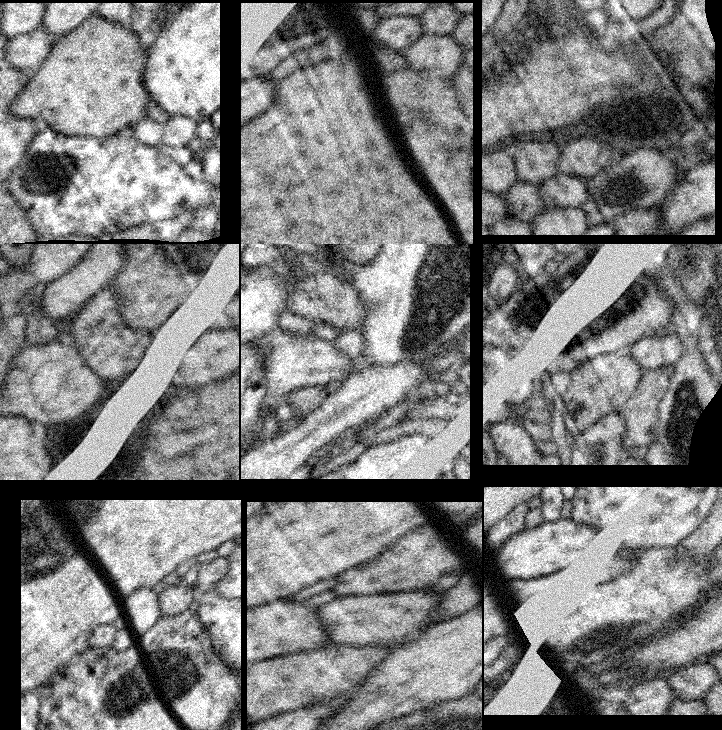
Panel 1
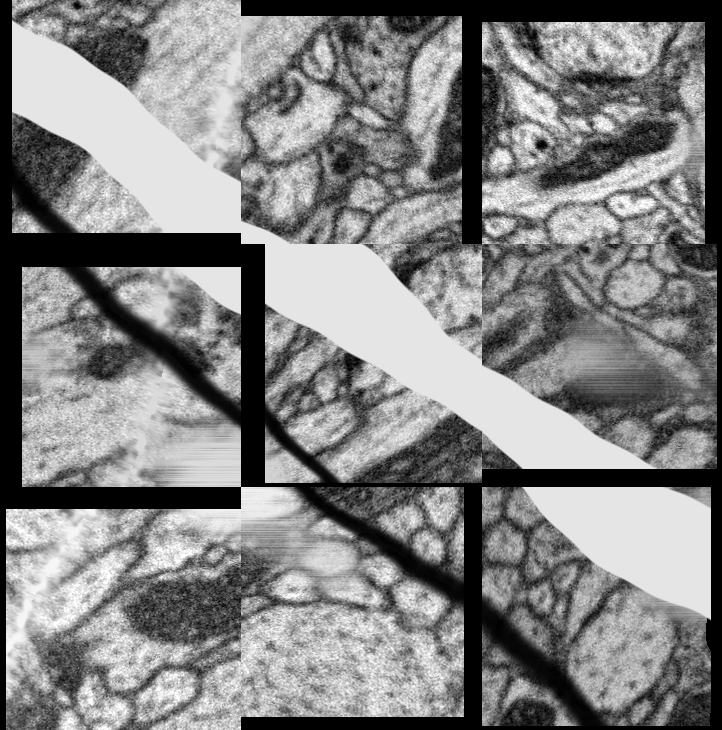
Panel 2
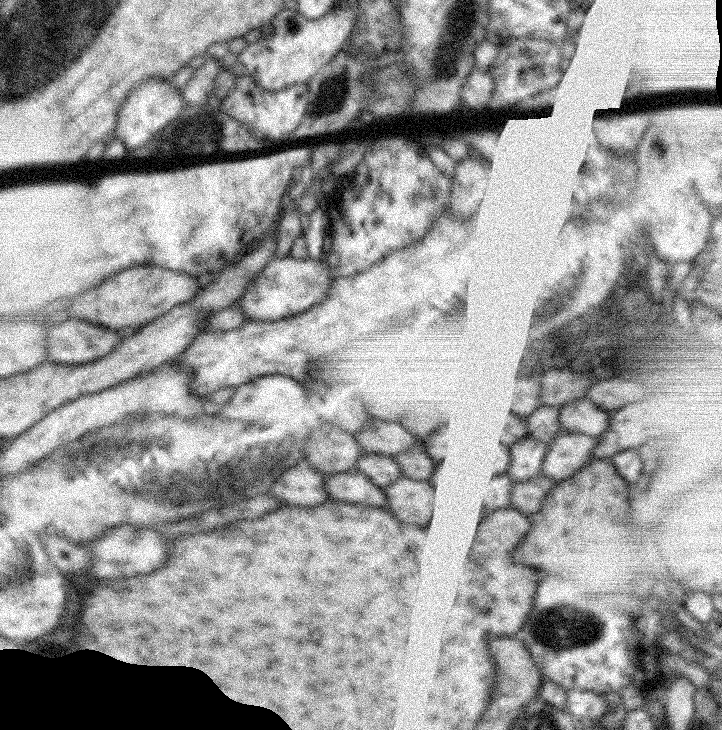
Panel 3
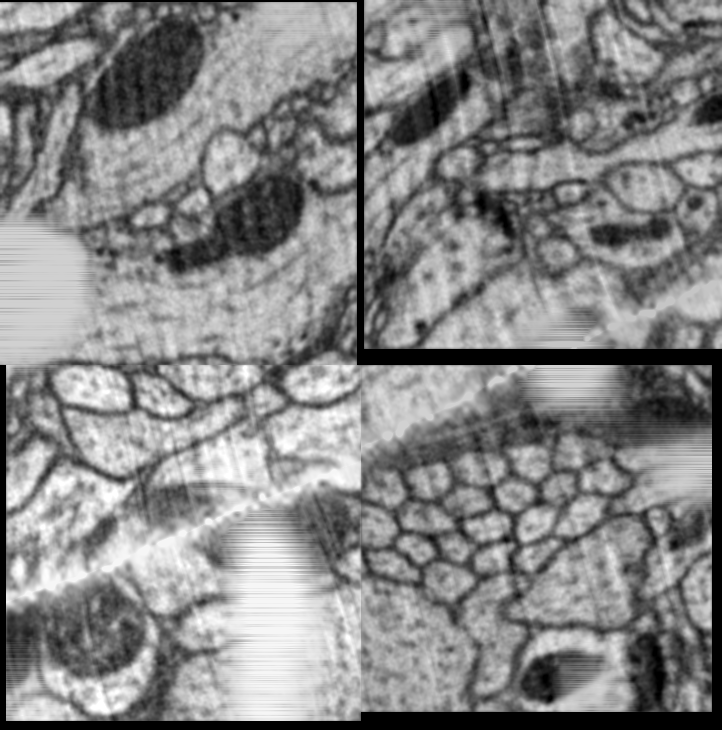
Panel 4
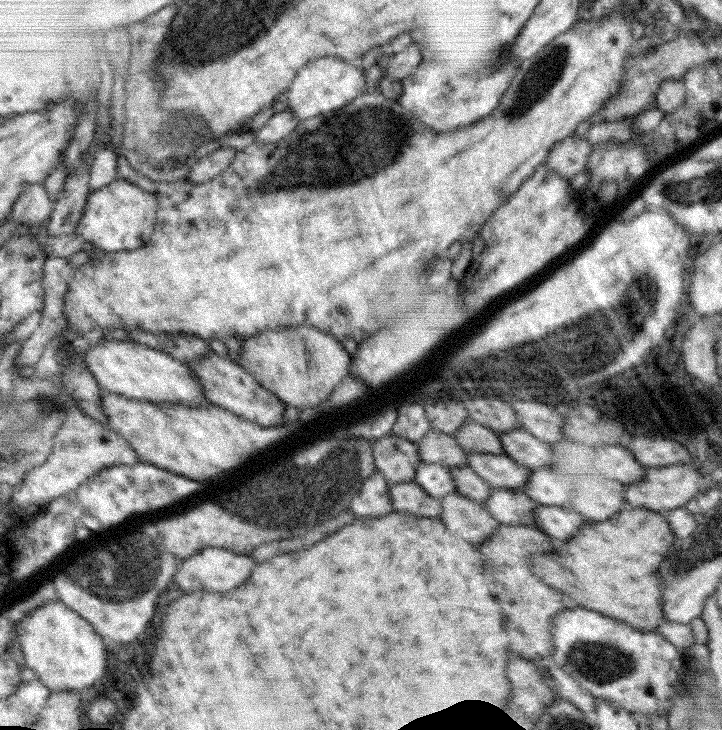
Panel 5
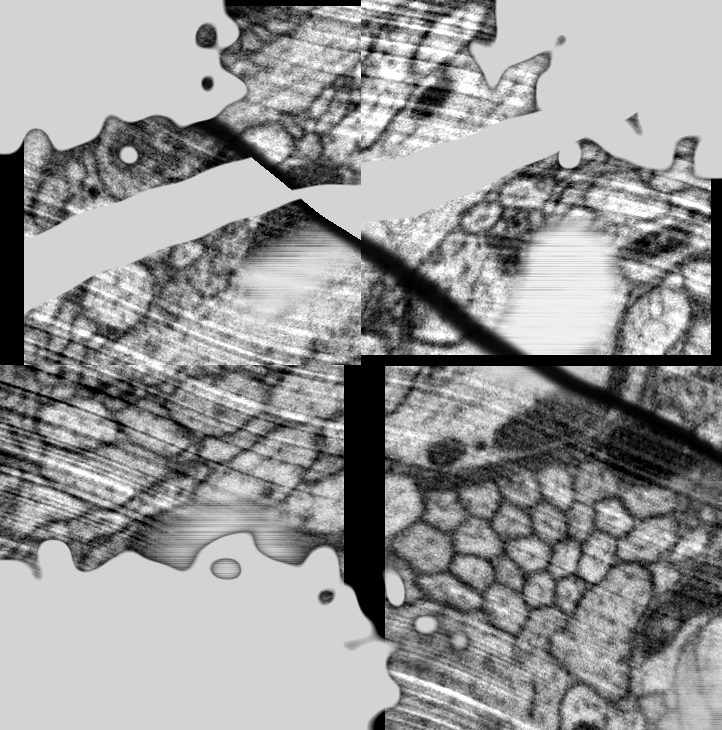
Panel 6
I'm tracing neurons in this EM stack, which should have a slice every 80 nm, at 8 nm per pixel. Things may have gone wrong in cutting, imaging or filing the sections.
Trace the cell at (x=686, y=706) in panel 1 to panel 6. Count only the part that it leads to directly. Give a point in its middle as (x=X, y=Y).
(x=510, y=522)

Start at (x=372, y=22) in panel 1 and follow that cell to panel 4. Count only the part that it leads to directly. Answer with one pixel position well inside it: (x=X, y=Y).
(x=372, y=526)

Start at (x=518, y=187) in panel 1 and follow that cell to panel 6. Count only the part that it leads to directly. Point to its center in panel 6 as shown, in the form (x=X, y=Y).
(x=581, y=521)

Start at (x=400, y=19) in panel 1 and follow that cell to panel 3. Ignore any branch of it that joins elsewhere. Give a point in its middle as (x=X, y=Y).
(x=382, y=470)

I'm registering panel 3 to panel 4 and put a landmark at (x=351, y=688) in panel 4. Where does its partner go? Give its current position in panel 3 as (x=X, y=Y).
(x=289, y=617)

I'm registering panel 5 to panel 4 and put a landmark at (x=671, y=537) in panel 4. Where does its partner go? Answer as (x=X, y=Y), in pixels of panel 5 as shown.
(x=700, y=539)

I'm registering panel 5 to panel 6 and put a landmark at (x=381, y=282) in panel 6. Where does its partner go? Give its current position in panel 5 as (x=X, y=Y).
(x=432, y=275)

